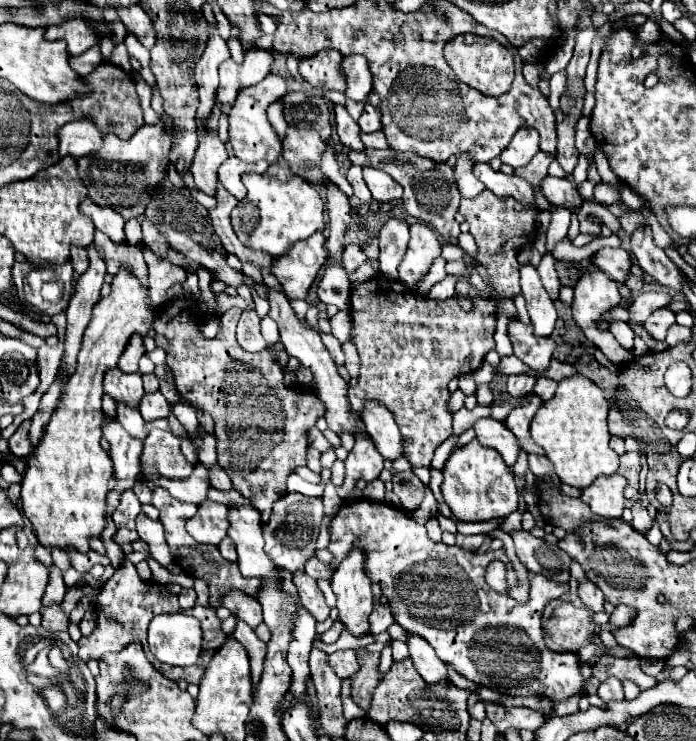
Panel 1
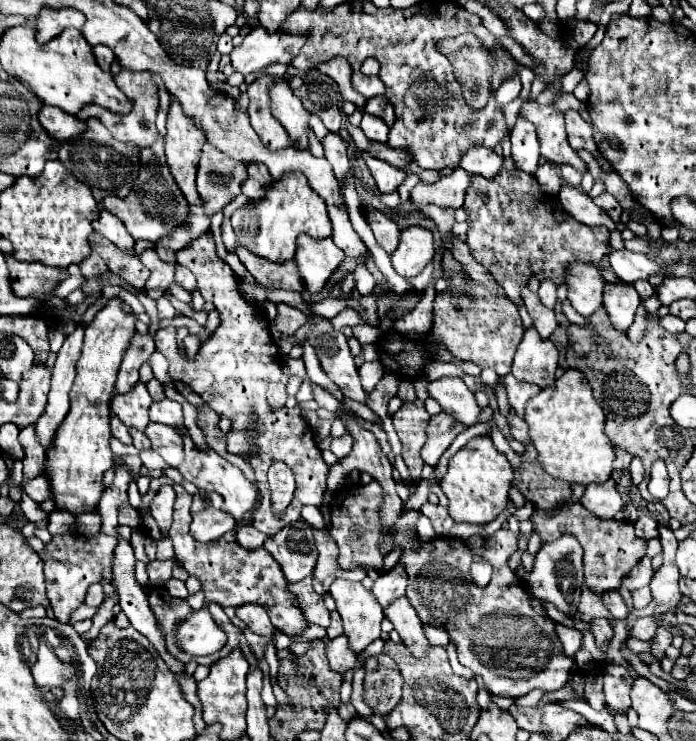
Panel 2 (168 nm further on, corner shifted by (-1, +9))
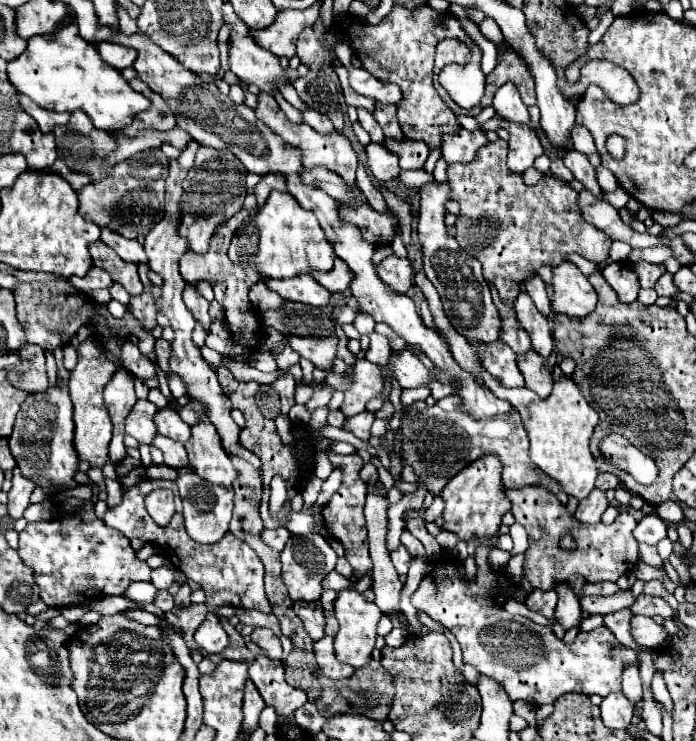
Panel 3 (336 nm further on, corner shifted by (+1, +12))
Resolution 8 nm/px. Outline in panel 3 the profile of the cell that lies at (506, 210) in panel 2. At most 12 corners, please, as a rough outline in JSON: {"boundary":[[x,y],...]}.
{"boundary":[[508,144],[448,166],[458,244],[512,306],[520,282],[612,240]]}

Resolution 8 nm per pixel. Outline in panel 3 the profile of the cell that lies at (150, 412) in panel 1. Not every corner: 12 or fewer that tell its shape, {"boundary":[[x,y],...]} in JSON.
{"boundary":[[174,408],[154,416],[160,434],[186,442],[190,426]]}

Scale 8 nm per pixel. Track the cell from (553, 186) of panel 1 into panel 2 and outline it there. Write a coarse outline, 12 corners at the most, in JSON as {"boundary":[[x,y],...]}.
{"boundary":[[562,187],[558,199],[566,213],[584,225],[616,223],[590,195],[574,187]]}

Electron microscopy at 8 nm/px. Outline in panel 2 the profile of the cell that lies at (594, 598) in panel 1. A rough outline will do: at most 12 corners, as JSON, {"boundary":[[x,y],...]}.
{"boundary":[[616,589],[604,593],[606,609],[616,619],[626,619],[628,607]]}

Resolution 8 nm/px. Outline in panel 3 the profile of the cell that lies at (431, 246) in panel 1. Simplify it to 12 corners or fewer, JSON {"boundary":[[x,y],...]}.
{"boundary":[[390,254],[378,264],[384,282],[402,294],[414,276],[412,260]]}

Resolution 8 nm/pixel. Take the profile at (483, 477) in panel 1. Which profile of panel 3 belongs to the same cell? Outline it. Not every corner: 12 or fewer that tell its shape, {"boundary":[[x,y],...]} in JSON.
{"boundary":[[494,454],[442,488],[444,530],[498,534],[510,500]]}

